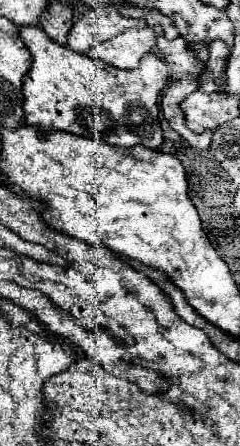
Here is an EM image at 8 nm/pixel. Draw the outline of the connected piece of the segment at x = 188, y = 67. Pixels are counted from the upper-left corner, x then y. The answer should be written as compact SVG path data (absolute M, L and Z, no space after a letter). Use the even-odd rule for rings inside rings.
M158 37L158 49L160 49L160 55L162 59L168 63L170 67L170 87L164 89L162 93L162 111L164 111L164 117L168 119L170 127L188 141L190 147L194 149L208 149L210 147L210 141L212 141L212 131L202 131L202 133L194 133L192 129L188 129L186 125L186 119L184 119L184 113L180 109L180 103L186 95L190 95L192 91L198 89L198 81L200 81L200 75L206 71L206 65L204 63L198 63L198 59L194 57L194 51L188 49L188 45L182 41L182 39L164 39L164 37ZM186 51L186 55L184 55Z

